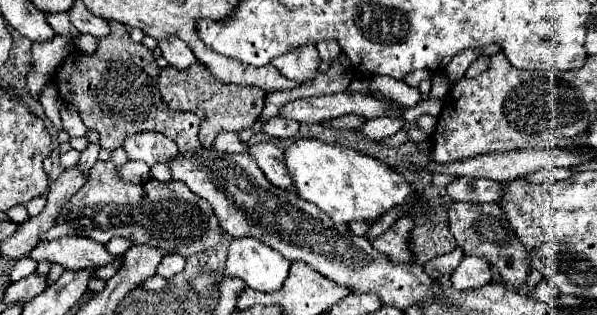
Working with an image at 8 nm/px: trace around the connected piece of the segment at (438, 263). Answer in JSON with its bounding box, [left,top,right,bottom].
[424,248,464,278]

